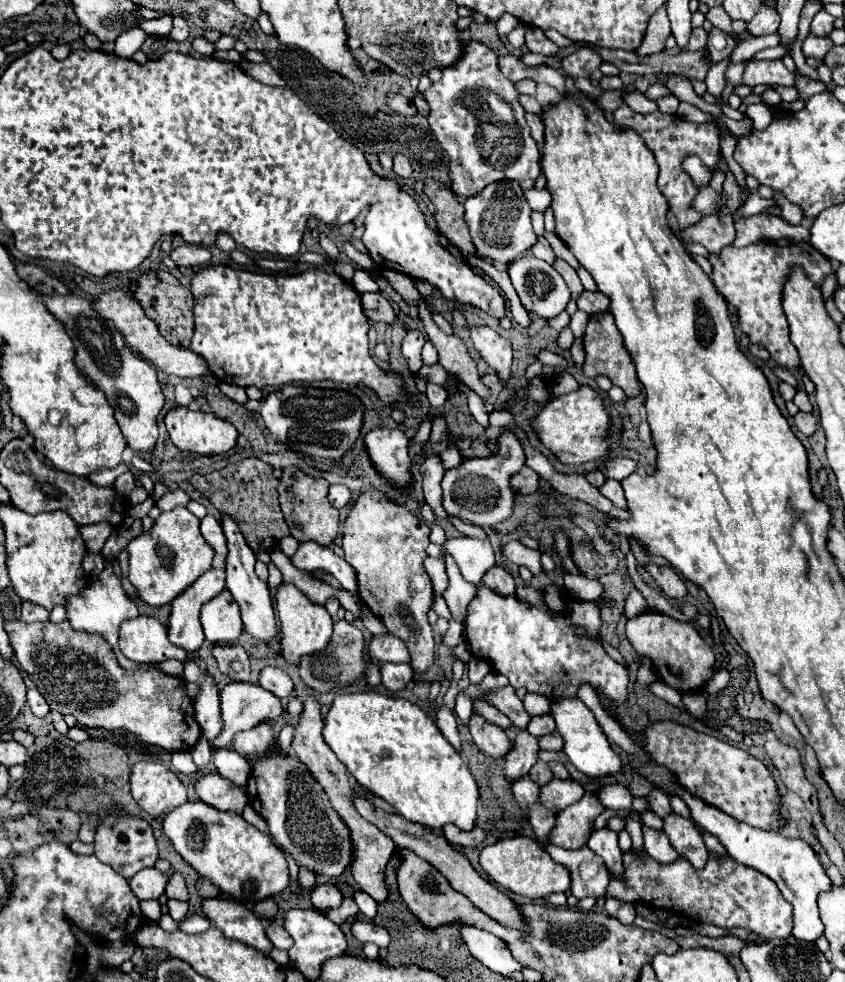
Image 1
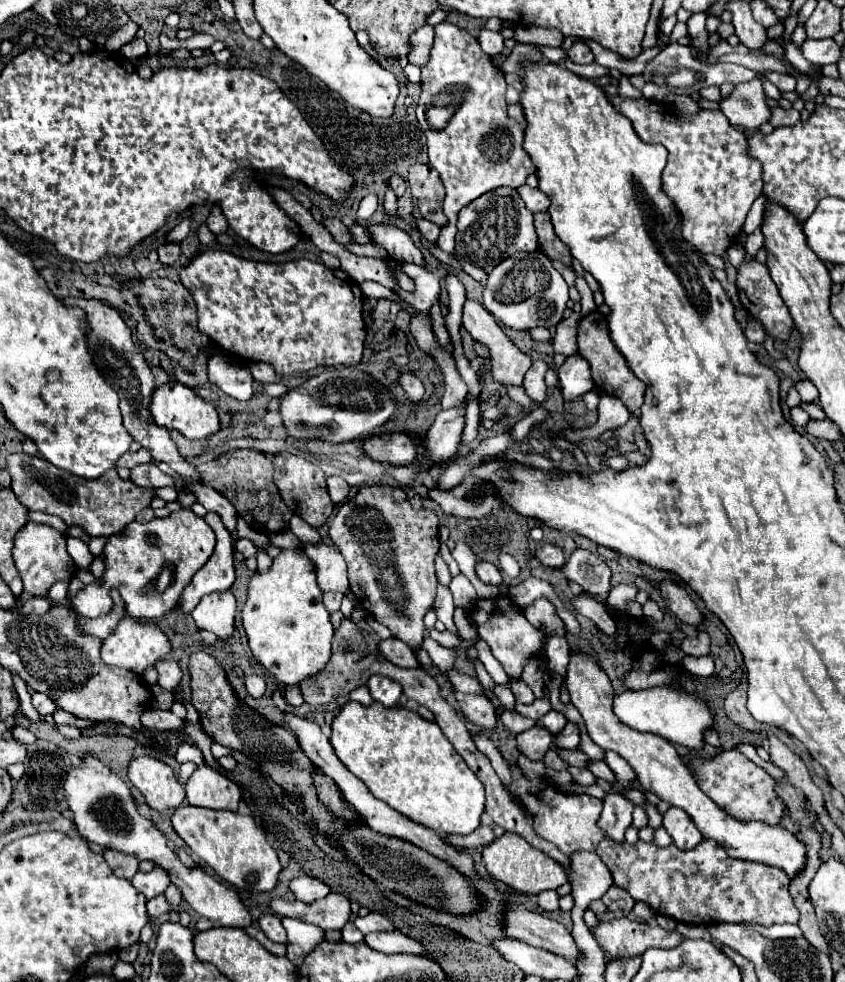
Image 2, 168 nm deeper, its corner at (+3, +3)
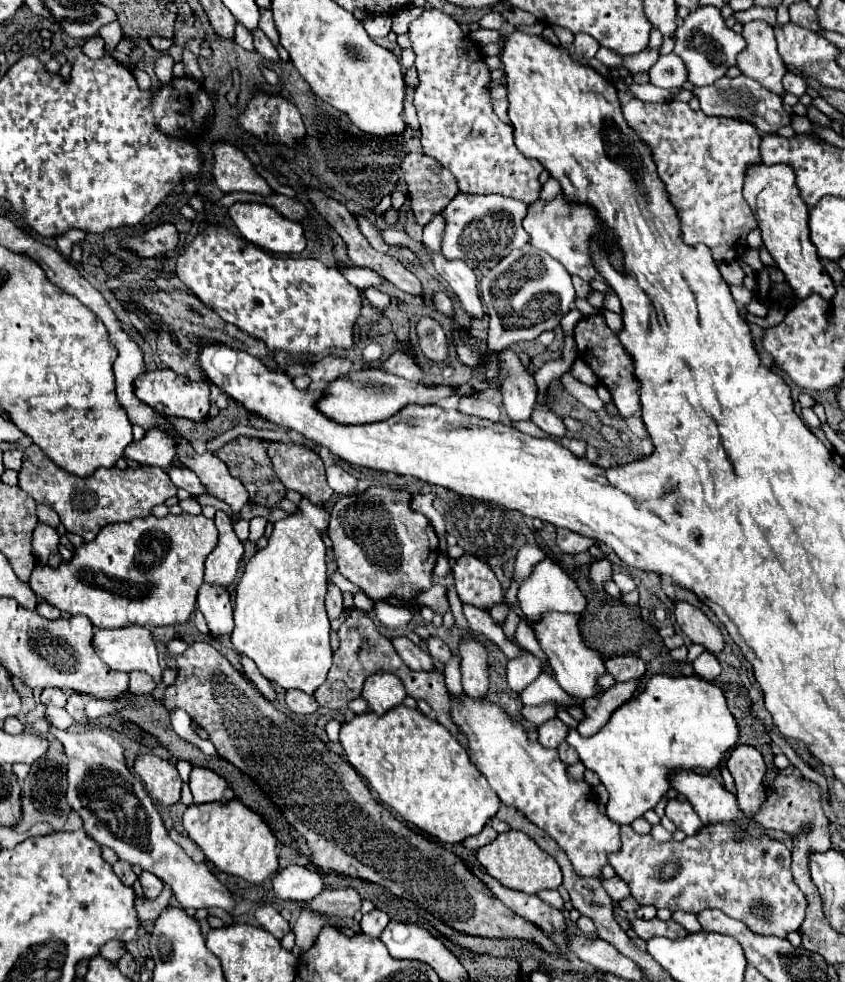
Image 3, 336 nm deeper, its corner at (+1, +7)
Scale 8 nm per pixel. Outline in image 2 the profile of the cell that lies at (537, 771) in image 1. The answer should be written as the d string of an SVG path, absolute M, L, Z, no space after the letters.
M552 749L544 755L544 759L542 759L542 761L544 761L544 765L546 765L548 769L556 769L556 771L560 771L560 769L566 769L566 767L568 767L568 765L566 765L558 755L556 755L556 751L552 751Z

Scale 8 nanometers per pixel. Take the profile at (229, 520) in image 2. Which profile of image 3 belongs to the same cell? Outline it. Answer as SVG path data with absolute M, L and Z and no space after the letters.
M174 465L174 467L170 467L168 477L170 477L170 481L178 489L186 489L190 495L202 495L202 485L200 485L198 477L190 469L180 467L180 465Z

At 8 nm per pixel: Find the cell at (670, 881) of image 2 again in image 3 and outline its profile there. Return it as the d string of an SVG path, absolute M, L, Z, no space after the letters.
M734 823L704 825L684 841L656 843L652 835L638 835L630 825L620 827L620 837L622 849L610 855L610 865L628 883L630 895L640 905L688 913L716 907L728 917L746 923L758 935L776 935L782 939L798 931L804 921L808 903L792 879L790 849L780 841L770 837L738 839Z

